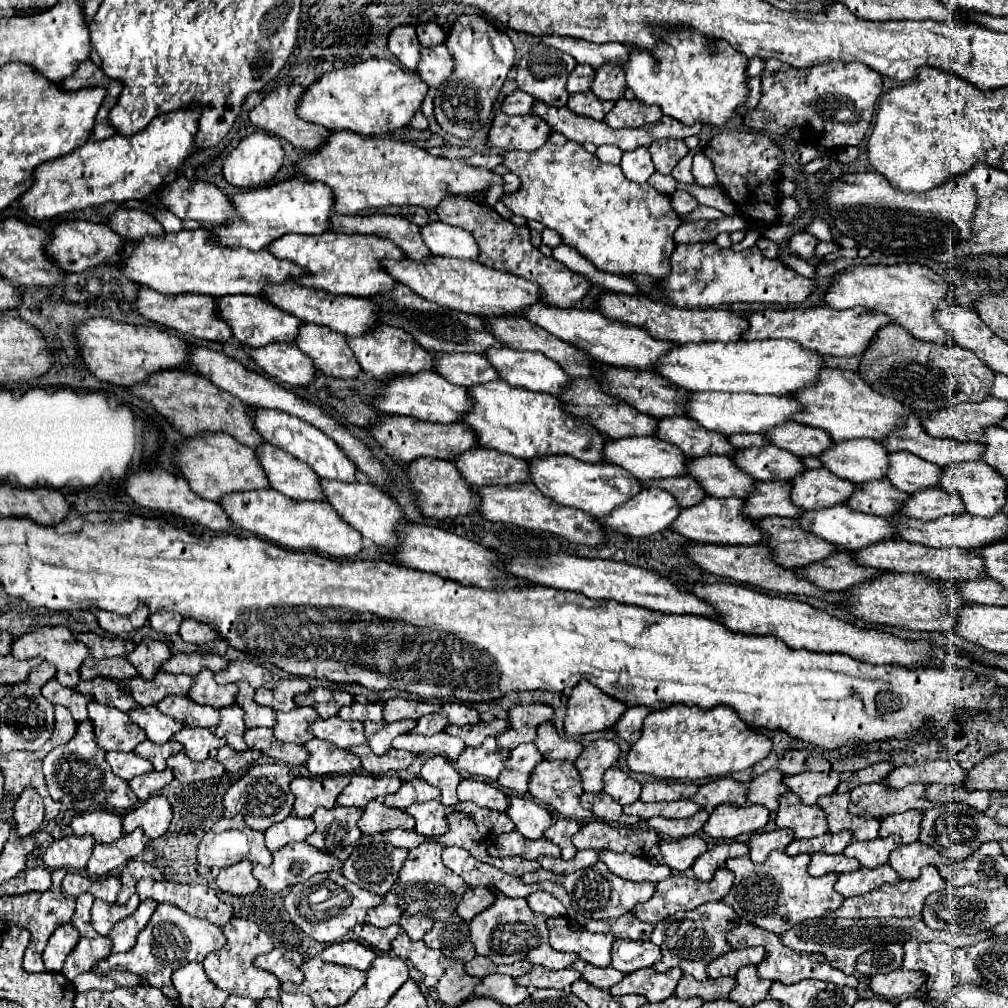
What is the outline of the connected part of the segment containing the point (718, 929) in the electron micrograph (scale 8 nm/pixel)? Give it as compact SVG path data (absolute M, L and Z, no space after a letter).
M722 900L708 902L708 904L698 906L696 910L678 912L678 914L664 918L662 922L656 924L652 938L650 938L662 950L662 960L656 962L654 968L658 972L666 972L668 968L678 966L684 974L690 974L696 980L706 980L708 978L708 974L706 974L708 964L712 960L716 960L720 954L730 952L730 946L726 942L726 934L734 926L738 926L738 922L740 922L738 914L728 904L724 904Z

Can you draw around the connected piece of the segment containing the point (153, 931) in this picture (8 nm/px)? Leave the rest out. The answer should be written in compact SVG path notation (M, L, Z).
M162 902L158 904L146 928L138 934L136 946L126 954L110 954L106 960L98 962L94 970L108 974L114 966L124 966L126 970L144 978L150 986L160 988L162 994L166 994L166 998L176 1000L178 992L174 990L172 980L170 980L174 968L180 968L188 962L202 962L210 952L220 950L224 944L226 944L226 938L218 926L206 922L204 918L190 916L170 902Z

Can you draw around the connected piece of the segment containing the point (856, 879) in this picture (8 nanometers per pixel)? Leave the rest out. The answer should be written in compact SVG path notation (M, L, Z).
M882 864L878 868L858 868L856 872L842 874L834 886L834 890L842 896L858 896L880 888L882 884L896 884L898 874L890 864Z

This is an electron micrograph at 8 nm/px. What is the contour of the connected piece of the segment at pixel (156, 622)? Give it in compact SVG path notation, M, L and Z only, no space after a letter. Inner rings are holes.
M156 612L150 616L150 626L160 634L176 634L182 620L178 612Z

